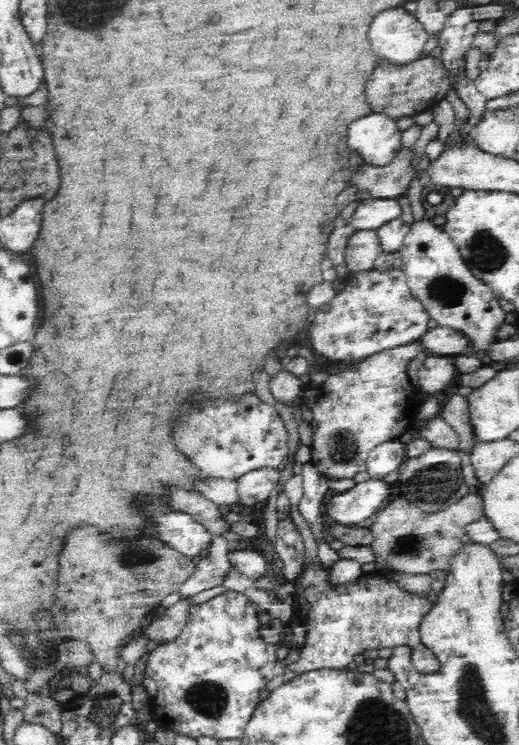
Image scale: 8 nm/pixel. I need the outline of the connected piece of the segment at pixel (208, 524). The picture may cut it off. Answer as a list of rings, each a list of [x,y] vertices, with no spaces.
[[[174,486],[174,488],[168,488],[168,494],[174,508],[193,516],[194,520],[203,524],[209,533],[222,536],[230,529],[230,524],[224,521],[222,514],[218,511],[218,505],[198,491]]]

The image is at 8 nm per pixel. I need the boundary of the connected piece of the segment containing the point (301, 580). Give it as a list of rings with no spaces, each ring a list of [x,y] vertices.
[[[317,556],[310,562],[303,562],[300,574],[294,582],[296,594],[296,621],[306,628],[306,642],[299,648],[300,659],[288,664],[285,671],[299,674],[313,670],[343,669],[347,667],[356,654],[367,649],[396,648],[410,646],[412,662],[418,672],[430,674],[436,672],[440,665],[436,656],[422,643],[418,626],[420,620],[430,612],[432,602],[426,594],[414,594],[403,590],[390,578],[377,572],[363,574],[354,582],[336,586],[330,582],[331,569],[324,566]]]

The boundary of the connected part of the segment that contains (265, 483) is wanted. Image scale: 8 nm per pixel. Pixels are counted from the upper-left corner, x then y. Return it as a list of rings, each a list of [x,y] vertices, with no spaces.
[[[261,468],[248,472],[237,480],[238,503],[245,512],[250,512],[254,504],[264,502],[276,488],[281,471],[276,468]]]

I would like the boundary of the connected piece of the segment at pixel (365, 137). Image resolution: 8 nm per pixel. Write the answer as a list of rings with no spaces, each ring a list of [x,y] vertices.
[[[370,113],[348,128],[348,146],[372,166],[384,166],[402,148],[401,131],[396,121],[382,113]]]

